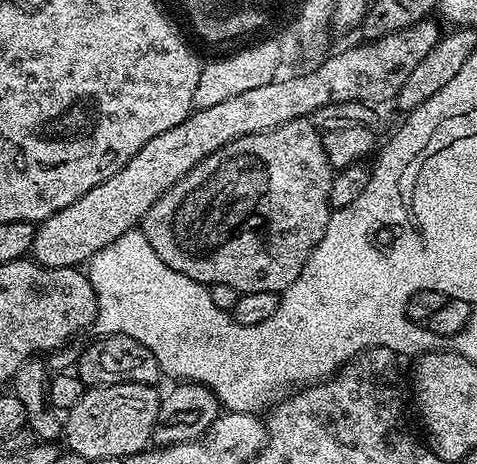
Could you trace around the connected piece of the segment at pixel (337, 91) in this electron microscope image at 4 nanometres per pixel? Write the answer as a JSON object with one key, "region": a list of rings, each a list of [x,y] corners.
{"region":[[[429,17],[406,29],[398,29],[398,33],[390,33],[381,39],[357,42],[357,47],[348,47],[345,51],[322,60],[313,71],[308,71],[305,75],[292,75],[289,79],[277,77],[266,85],[258,85],[258,89],[238,93],[238,97],[229,97],[219,105],[210,105],[210,109],[193,110],[191,115],[185,117],[178,125],[174,125],[174,129],[166,129],[166,133],[158,133],[154,141],[146,141],[146,145],[142,145],[142,149],[138,149],[138,153],[134,153],[134,157],[130,157],[130,161],[126,161],[126,165],[122,165],[122,169],[118,169],[114,177],[106,177],[102,185],[94,185],[90,193],[82,193],[78,201],[66,205],[66,209],[58,209],[58,213],[43,219],[34,233],[30,252],[32,262],[43,267],[80,267],[87,264],[88,260],[95,257],[98,252],[106,249],[106,245],[118,241],[122,233],[133,230],[143,220],[150,205],[154,205],[154,201],[158,201],[158,197],[166,193],[170,185],[186,177],[186,173],[190,173],[194,165],[210,157],[210,153],[222,149],[222,145],[238,137],[269,131],[286,121],[311,117],[315,111],[331,103],[377,105],[376,103],[384,103],[387,99],[388,102],[395,100],[396,94],[402,89],[402,81],[410,77],[411,71],[422,62],[422,57],[426,57],[426,53],[430,53],[430,49],[434,49],[434,45],[440,40],[442,27],[434,20],[435,18]]]}

